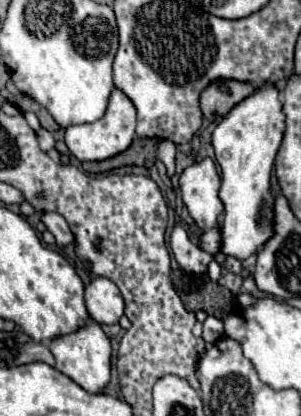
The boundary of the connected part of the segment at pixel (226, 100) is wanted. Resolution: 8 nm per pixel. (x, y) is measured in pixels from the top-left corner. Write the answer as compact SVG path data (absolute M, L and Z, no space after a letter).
M233 79L229 81L219 81L211 83L207 91L201 95L201 109L205 119L215 121L217 117L225 117L235 105L239 105L243 99L255 93L255 87L251 83L235 83Z

